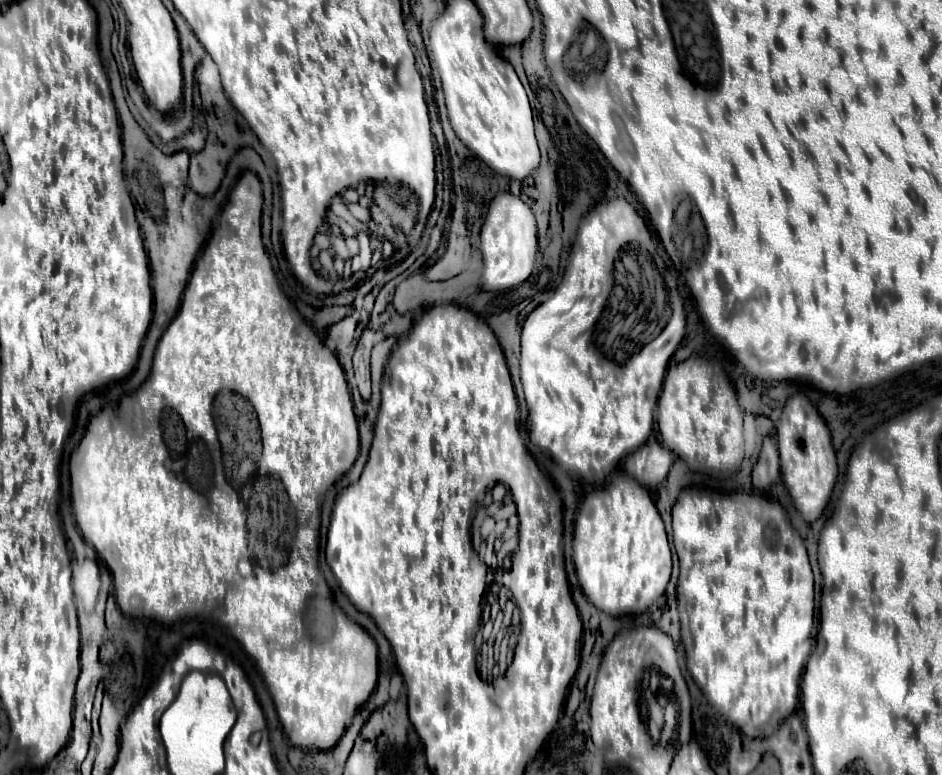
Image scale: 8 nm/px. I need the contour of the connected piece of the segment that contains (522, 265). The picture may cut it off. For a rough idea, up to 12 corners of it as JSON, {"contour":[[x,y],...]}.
{"contour":[[508,192],[480,232],[480,288],[500,292],[534,272],[532,210]]}

